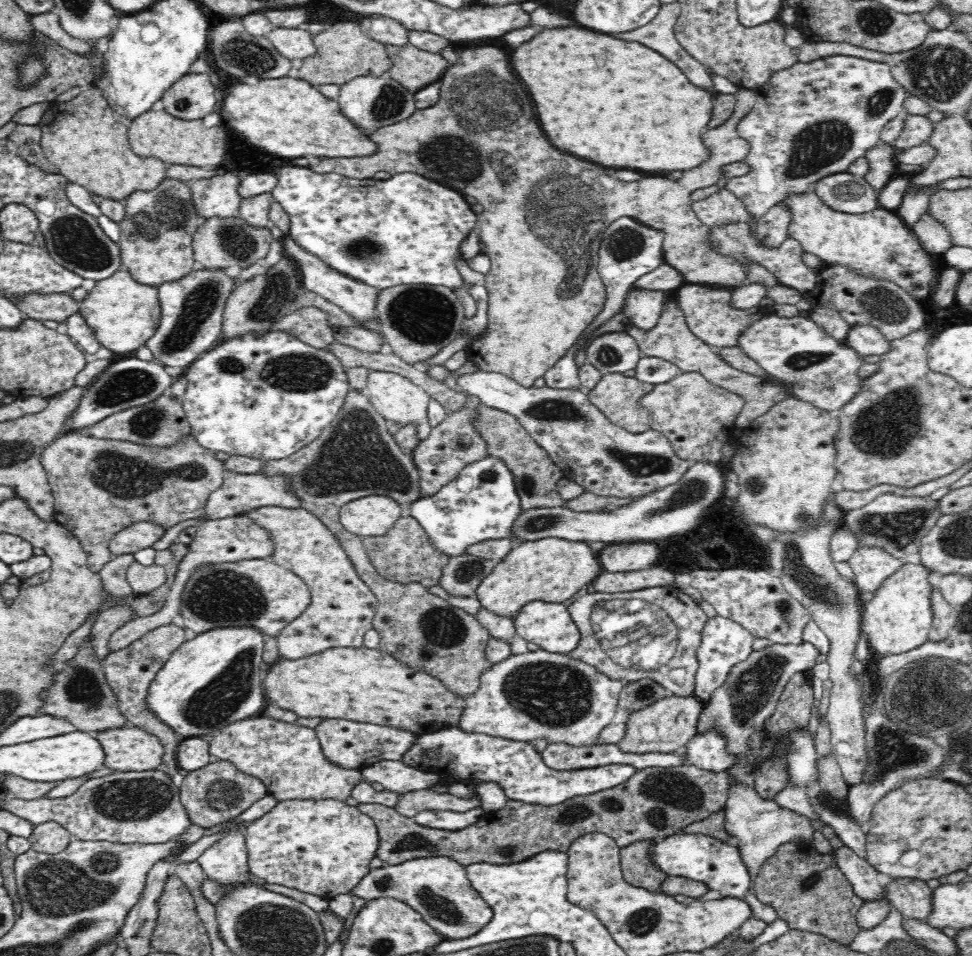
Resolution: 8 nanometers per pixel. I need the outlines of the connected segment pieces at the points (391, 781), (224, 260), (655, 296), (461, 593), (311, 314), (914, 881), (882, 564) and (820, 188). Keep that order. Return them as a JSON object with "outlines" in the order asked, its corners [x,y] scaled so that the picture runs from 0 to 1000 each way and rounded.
{"outlines":[[[[392,795],[372,803],[370,808],[372,817],[382,821],[389,819],[397,827],[412,832],[428,826],[443,825],[452,818],[451,810],[421,803],[408,795]]],[[[244,225],[237,228],[220,227],[210,232],[200,244],[198,257],[200,267],[200,282],[229,282],[237,278],[255,280],[261,275],[267,275],[274,270],[282,249],[278,242],[272,238],[261,238]]],[[[647,303],[642,327],[648,339],[660,346],[672,344],[679,335],[685,312],[690,308],[677,303]]],[[[481,578],[476,581],[462,584],[451,611],[465,624],[490,624],[490,617],[496,606],[502,603],[511,590]]],[[[327,322],[306,323],[282,337],[279,345],[292,346],[326,366],[335,365],[340,360],[346,359],[343,343],[337,340],[335,328]]],[[[918,918],[909,929],[912,941],[931,960],[951,963],[959,952],[960,931],[945,918]]],[[[885,571],[872,588],[878,598],[876,608],[888,629],[897,624],[903,614],[929,592],[925,584],[905,572]]],[[[872,180],[855,182],[840,189],[838,202],[848,214],[867,223],[889,224],[906,218],[903,213],[903,201],[892,191],[890,185],[881,185]]]]}

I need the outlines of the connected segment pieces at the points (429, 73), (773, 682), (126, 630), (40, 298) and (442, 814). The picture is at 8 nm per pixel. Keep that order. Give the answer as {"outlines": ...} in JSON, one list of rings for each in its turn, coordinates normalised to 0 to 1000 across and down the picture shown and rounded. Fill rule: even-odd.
{"outlines":[[[[423,45],[413,49],[399,47],[396,51],[403,64],[403,69],[400,71],[398,79],[416,89],[420,95],[425,97],[434,94],[437,90],[444,89],[449,85],[455,84],[457,74],[462,70],[461,64],[454,56],[428,50]]],[[[829,671],[822,675],[792,674],[788,678],[775,680],[763,692],[752,697],[747,711],[733,724],[729,737],[724,737],[717,755],[717,766],[726,764],[728,759],[738,759],[740,766],[748,770],[750,787],[765,790],[772,768],[776,768],[776,762],[780,764],[785,759],[786,753],[796,745],[810,713],[819,704],[837,699],[840,686],[842,679]]],[[[253,539],[237,540],[224,544],[214,543],[209,548],[202,550],[200,563],[193,569],[193,577],[189,579],[190,584],[181,593],[179,607],[177,607],[175,617],[170,623],[170,633],[167,638],[156,644],[142,645],[132,650],[126,657],[115,663],[112,669],[112,679],[114,681],[123,680],[136,674],[140,668],[146,667],[152,660],[176,652],[177,647],[185,640],[186,623],[193,606],[206,593],[216,592],[216,590],[247,588],[247,586],[277,586],[280,578],[279,559]]],[[[33,308],[19,316],[17,322],[35,336],[56,336],[68,338],[70,333],[81,327],[81,317],[73,312],[72,308],[53,308],[44,310],[43,308]]],[[[495,843],[488,844],[476,850],[454,847],[436,847],[436,849],[431,849],[432,851],[428,851],[425,856],[432,864],[468,870],[469,868],[477,868],[477,866],[491,861],[500,849],[501,848],[495,845]]]]}

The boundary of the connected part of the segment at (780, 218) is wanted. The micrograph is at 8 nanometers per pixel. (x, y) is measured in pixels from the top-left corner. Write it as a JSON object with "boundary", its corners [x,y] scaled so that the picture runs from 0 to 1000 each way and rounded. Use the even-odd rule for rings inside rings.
{"boundary":[[[808,211],[797,213],[780,229],[777,247],[792,257],[802,257],[809,247],[815,230],[814,220]]]}

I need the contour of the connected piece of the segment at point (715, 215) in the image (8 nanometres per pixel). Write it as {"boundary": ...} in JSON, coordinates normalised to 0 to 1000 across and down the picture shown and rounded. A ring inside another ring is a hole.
{"boundary":[[[743,197],[740,202],[734,203],[724,209],[713,211],[712,220],[716,223],[716,226],[726,235],[726,236],[737,236],[737,234],[742,234],[743,232],[769,232],[770,221],[765,215],[765,212],[751,200]]]}

